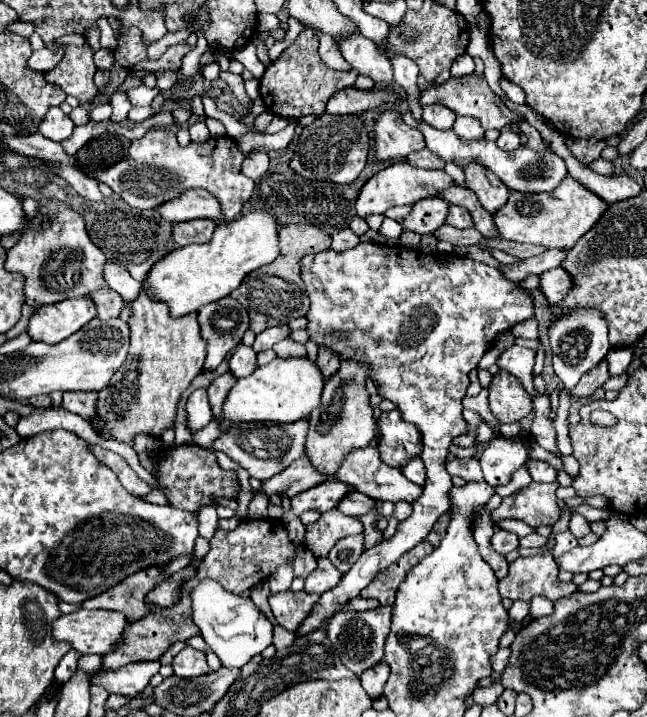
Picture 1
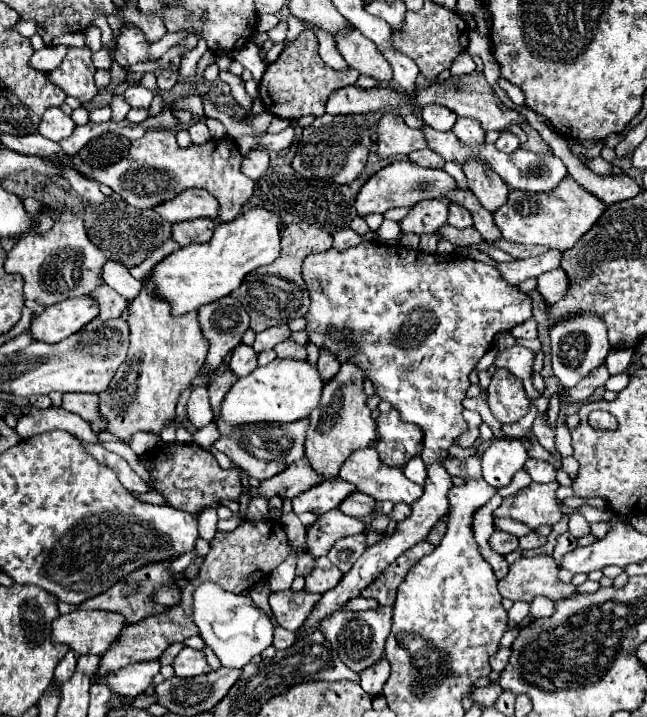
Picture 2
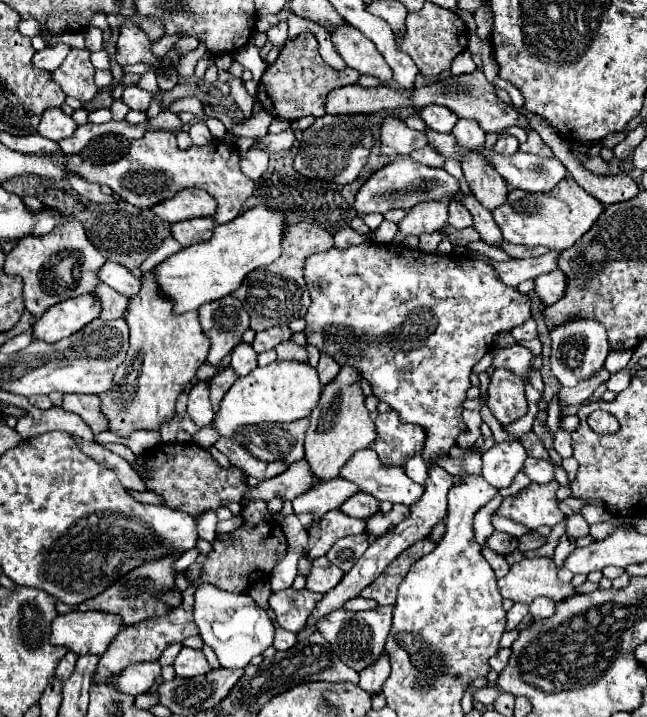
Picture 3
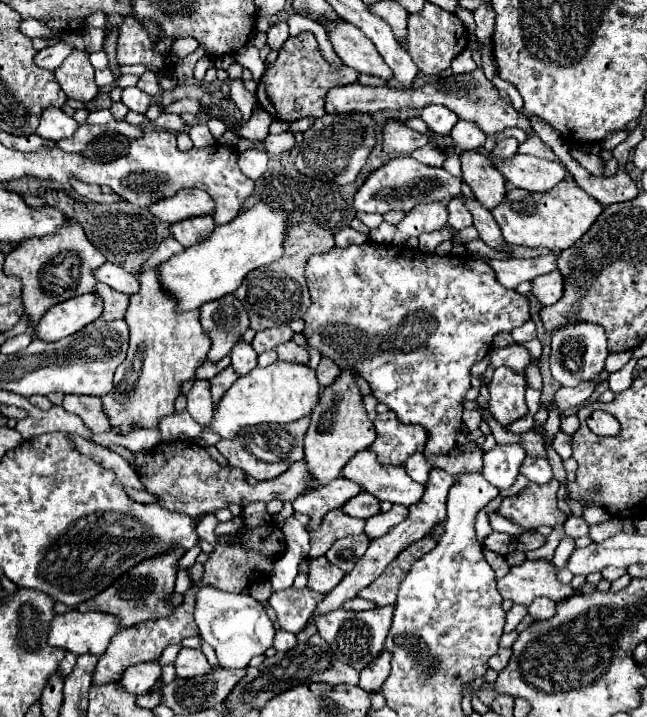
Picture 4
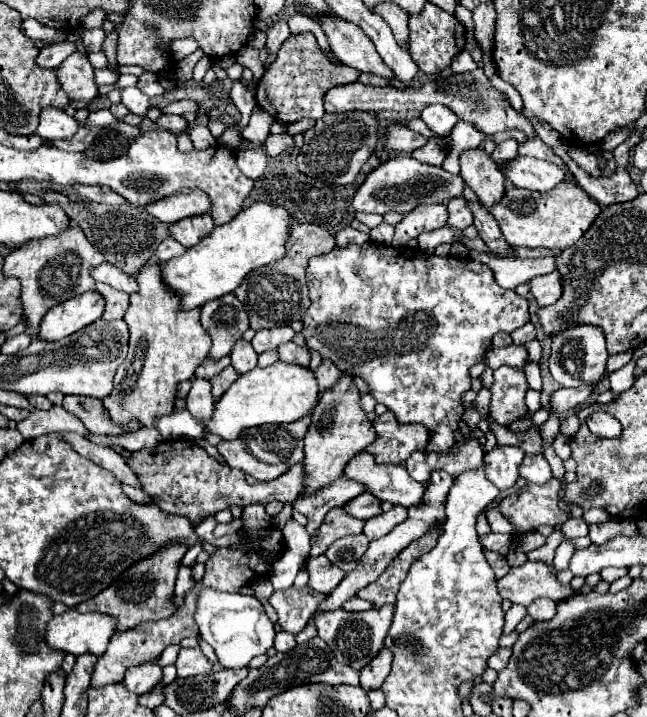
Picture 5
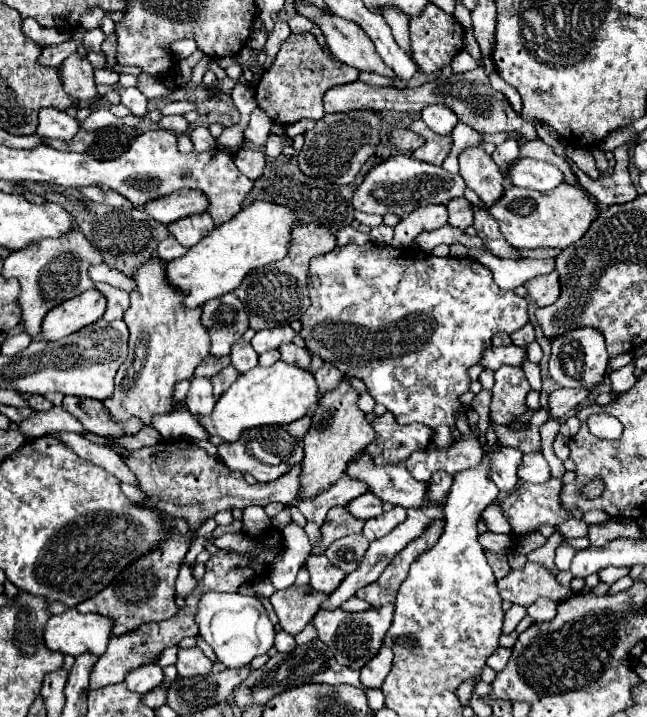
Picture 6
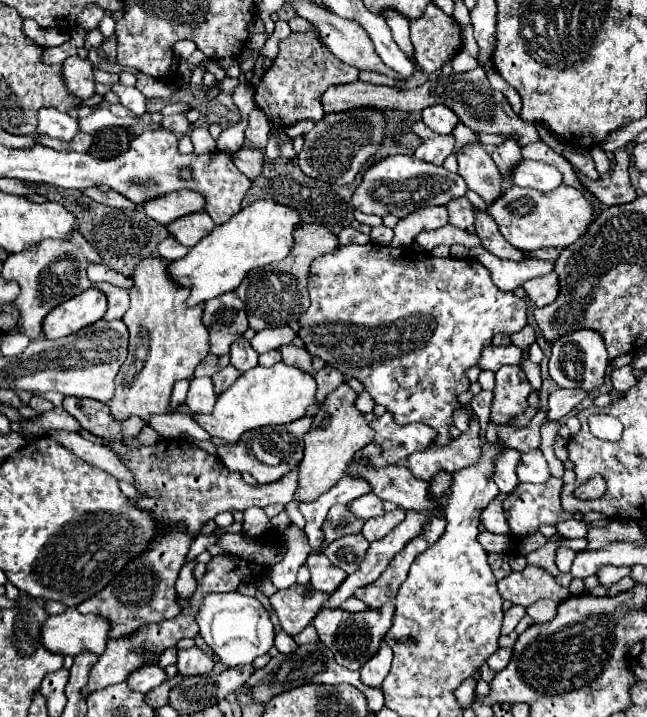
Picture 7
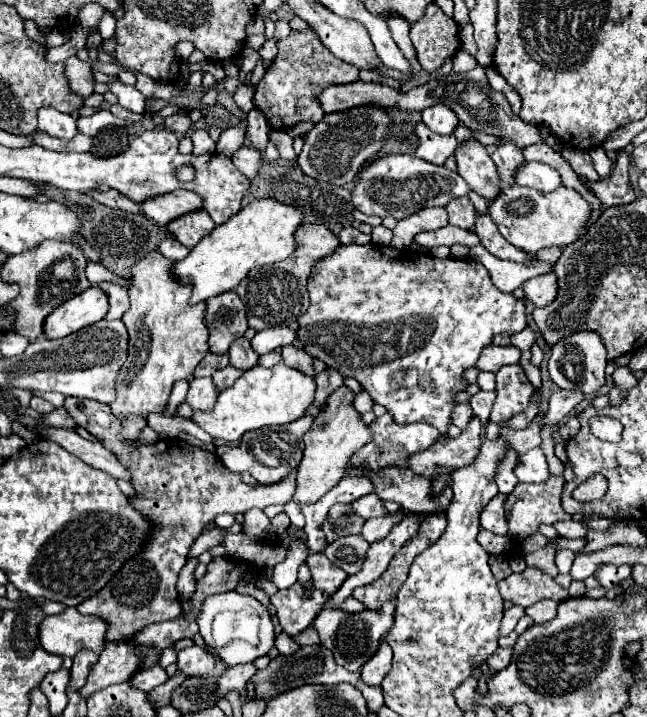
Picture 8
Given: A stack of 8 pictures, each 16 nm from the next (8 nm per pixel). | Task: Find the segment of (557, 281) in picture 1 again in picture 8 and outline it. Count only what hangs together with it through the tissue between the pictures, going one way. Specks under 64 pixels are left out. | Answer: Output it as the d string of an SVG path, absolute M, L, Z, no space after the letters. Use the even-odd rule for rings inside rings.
M550 272L550 274L544 274L544 276L536 276L536 278L528 280L528 282L524 282L522 288L526 292L526 298L530 302L534 302L536 308L552 304L552 300L556 298L556 292L558 292L556 274Z

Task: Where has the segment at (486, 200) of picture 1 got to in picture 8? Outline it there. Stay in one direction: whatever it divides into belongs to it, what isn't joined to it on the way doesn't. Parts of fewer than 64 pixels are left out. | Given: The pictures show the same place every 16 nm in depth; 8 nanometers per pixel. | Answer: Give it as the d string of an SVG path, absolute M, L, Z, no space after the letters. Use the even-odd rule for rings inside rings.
M468 142L456 150L458 174L466 180L470 190L480 194L488 204L500 194L500 176L496 164L480 142Z

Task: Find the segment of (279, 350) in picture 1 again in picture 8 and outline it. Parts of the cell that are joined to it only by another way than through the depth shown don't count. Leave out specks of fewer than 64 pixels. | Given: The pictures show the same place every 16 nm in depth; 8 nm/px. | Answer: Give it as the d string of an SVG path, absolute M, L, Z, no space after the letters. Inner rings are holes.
M284 346L282 348L282 358L284 364L308 374L308 376L316 376L314 368L312 368L312 356L308 356L308 352L304 352L304 348L296 348L296 346Z

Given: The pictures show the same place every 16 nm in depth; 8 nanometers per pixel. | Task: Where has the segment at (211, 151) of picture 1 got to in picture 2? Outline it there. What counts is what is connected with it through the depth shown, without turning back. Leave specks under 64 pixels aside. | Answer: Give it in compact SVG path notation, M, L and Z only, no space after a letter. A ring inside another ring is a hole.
M148 130L140 140L132 142L128 158L122 158L112 166L90 168L90 164L80 162L76 156L72 160L72 166L78 172L82 172L86 178L96 180L100 184L108 184L116 194L122 196L124 202L140 210L156 208L158 204L176 198L180 192L188 188L204 188L220 202L218 220L230 222L240 214L244 202L254 192L254 182L240 172L240 160L242 154L236 142L230 142L228 150L228 142L224 142L224 138L180 148L176 142L176 134L172 130Z

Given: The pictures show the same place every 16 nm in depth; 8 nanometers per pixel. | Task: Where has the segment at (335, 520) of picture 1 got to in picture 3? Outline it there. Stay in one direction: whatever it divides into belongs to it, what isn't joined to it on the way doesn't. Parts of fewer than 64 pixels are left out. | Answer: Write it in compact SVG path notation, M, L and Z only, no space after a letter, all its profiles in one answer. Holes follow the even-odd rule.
M330 510L326 512L318 526L308 528L308 546L310 546L310 556L320 558L326 556L326 552L332 548L332 544L344 536L350 534L362 534L366 528L364 520L350 518L340 510Z

